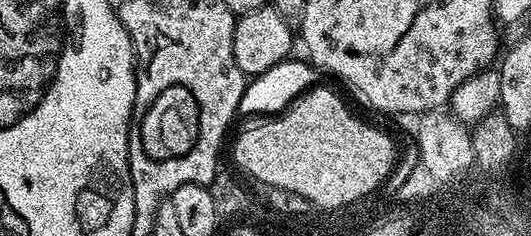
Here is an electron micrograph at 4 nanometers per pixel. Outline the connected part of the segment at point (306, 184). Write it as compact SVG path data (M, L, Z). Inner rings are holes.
M320 87L309 88L289 104L285 111L265 119L265 124L256 124L253 128L246 129L237 138L236 145L232 148L232 156L242 171L253 176L253 181L292 191L320 210L347 209L354 202L354 198L362 198L373 186L379 186L376 180L384 177L384 168L388 168L388 164L394 160L392 140L386 133L371 128L364 120L359 120L344 105L344 100L338 93Z

